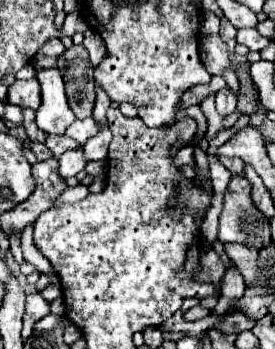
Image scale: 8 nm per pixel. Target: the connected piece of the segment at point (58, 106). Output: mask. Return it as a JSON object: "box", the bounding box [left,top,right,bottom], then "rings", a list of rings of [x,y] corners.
{"box":[36,68,76,134],"rings":[[[48,68],[40,70],[36,78],[42,86],[42,104],[36,112],[38,128],[46,134],[64,134],[76,116],[66,100],[62,74],[58,68]]]}

